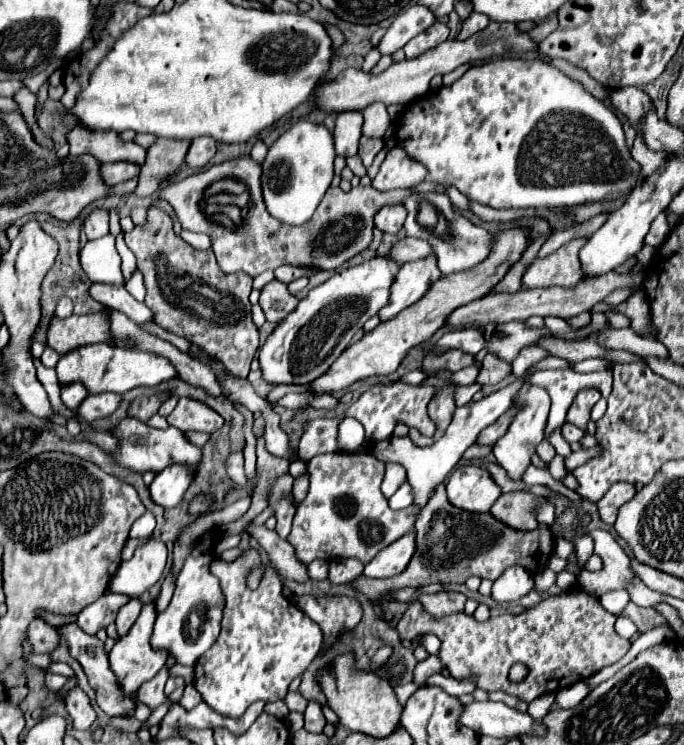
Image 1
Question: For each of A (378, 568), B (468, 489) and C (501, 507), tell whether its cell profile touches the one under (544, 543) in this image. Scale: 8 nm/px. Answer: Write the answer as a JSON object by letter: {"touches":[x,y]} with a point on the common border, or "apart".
{"A":{"touches":[399,572]},"B":{"touches":[458,507]},"C":{"touches":[511,526]}}

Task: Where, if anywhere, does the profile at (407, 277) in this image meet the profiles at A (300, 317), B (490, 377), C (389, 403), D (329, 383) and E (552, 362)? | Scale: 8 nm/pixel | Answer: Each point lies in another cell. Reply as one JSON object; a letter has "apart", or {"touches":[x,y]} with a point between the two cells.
{"A":{"touches":[389,290]},"B":"apart","C":"apart","D":{"touches":[413,302]},"E":"apart"}

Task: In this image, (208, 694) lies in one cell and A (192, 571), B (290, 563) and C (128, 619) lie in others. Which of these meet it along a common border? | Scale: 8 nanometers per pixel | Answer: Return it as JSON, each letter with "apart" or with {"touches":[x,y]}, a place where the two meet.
{"A":{"touches":[222,609]},"B":{"touches":[274,567]},"C":"apart"}

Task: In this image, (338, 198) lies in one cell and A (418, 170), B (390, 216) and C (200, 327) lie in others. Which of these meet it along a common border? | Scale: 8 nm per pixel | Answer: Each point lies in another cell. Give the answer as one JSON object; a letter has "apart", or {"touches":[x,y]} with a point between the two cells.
{"A":{"touches":[396,188]},"B":{"touches":[382,206]},"C":{"touches":[223,270]}}

